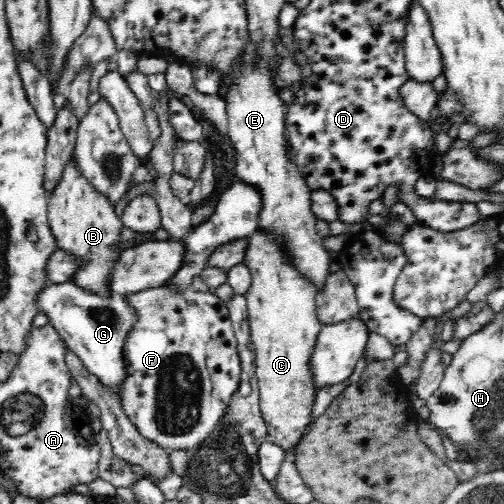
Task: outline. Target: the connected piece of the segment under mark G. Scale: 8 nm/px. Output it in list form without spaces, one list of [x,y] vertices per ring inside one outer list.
[[[74,282],[51,283],[43,288],[38,305],[47,316],[49,325],[65,341],[66,347],[80,357],[89,373],[98,377],[100,384],[112,391],[120,406],[123,406],[123,392],[126,391],[127,376],[130,375],[126,357],[127,338],[140,320],[140,314],[130,299],[112,293],[100,296]]]

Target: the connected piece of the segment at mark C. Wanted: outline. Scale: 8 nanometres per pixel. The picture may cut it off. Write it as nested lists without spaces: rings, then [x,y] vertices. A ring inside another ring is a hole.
[[[259,229],[247,240],[243,263],[251,274],[251,282],[246,292],[247,311],[255,350],[256,376],[259,380],[260,408],[266,423],[268,439],[281,446],[285,451],[298,442],[310,422],[310,412],[315,402],[315,392],[309,384],[308,360],[313,345],[323,328],[317,317],[315,296],[319,288],[303,275],[302,269],[295,264],[288,240],[275,229]]]

